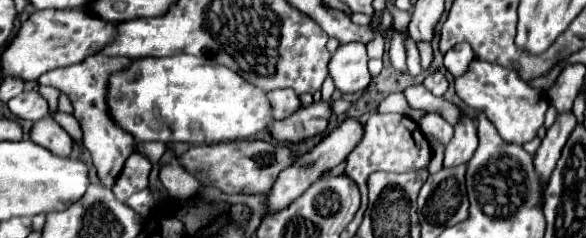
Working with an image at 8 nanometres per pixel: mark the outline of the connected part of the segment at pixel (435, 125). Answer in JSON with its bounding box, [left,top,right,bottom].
[418,113,452,144]

